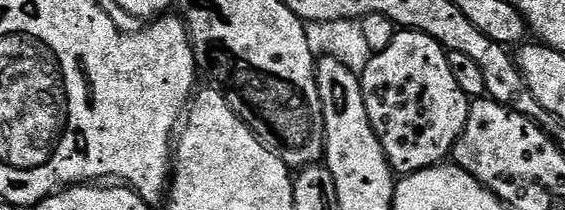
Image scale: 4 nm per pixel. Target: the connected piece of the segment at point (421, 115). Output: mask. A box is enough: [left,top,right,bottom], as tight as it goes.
[359,30,471,177]

